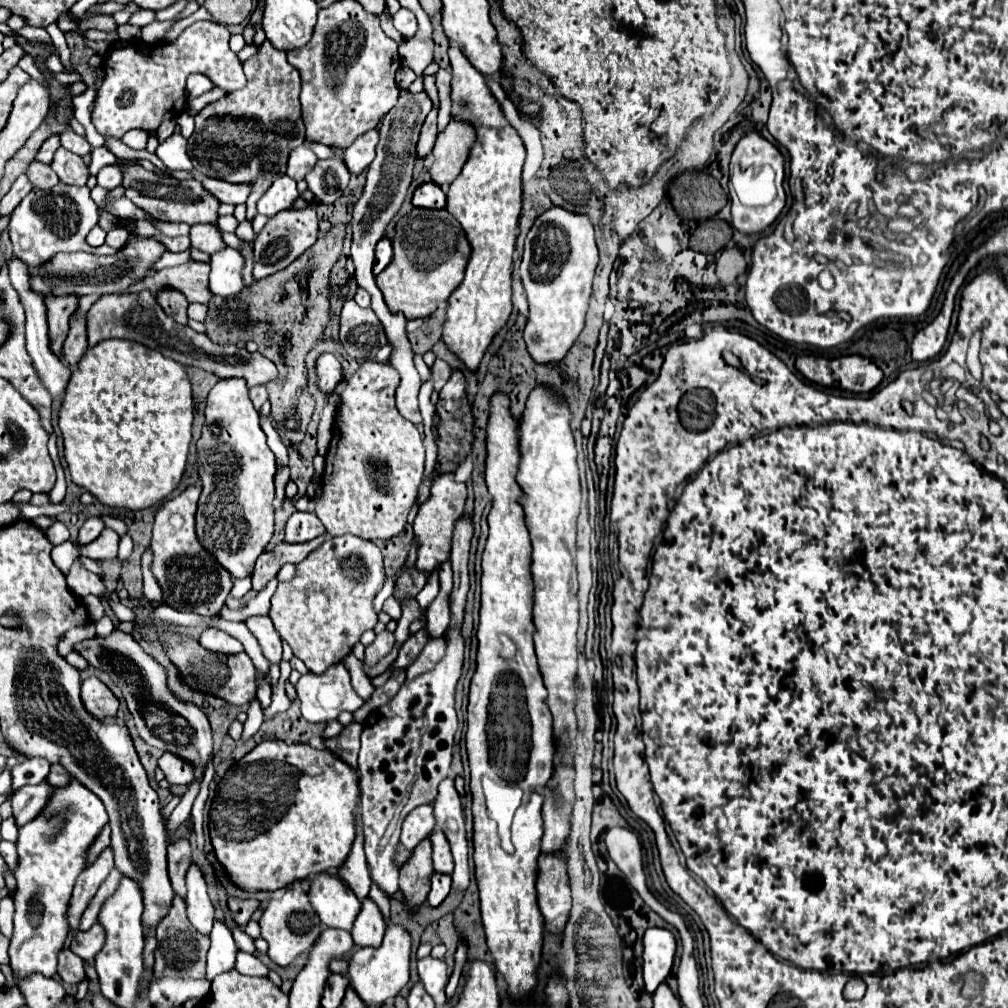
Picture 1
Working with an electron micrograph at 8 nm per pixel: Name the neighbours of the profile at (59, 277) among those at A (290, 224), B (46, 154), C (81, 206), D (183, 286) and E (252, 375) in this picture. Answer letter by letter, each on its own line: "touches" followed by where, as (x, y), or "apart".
A: apart
B: apart
C: touches (59, 254)
D: touches (141, 281)
E: touches (114, 293)

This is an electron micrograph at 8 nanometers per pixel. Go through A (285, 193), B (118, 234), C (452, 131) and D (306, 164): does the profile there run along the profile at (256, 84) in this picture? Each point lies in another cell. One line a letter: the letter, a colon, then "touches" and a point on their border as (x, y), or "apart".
A: touches (266, 191)
B: apart
C: apart
D: touches (289, 153)

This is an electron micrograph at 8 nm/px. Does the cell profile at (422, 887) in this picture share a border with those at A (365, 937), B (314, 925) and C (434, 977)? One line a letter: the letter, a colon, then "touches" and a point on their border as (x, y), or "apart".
A: apart
B: apart
C: apart

